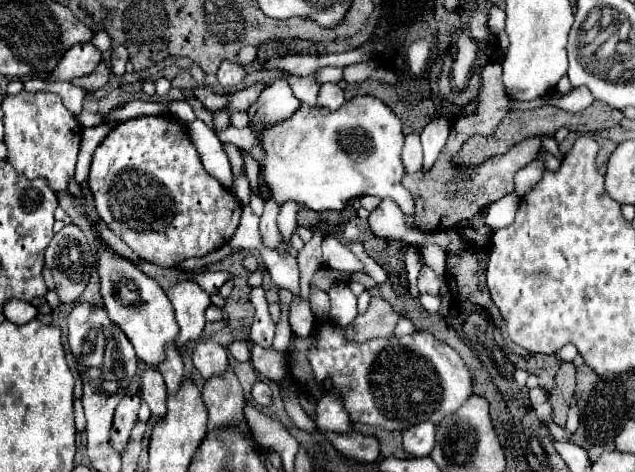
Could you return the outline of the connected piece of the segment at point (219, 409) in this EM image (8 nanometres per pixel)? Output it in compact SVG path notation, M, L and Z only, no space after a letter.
M234 368L230 376L212 376L202 388L204 404L208 408L208 430L218 426L234 426L244 420L244 392Z

